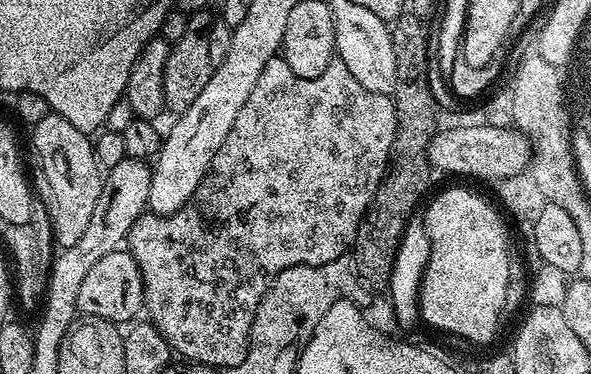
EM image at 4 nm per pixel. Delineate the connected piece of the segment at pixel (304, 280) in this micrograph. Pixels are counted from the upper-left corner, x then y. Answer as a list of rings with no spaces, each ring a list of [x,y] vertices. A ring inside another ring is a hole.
[[[301,264],[285,268],[258,304],[250,331],[250,344],[258,344],[254,352],[301,352],[316,330],[327,304],[330,304],[330,290],[326,265]]]

